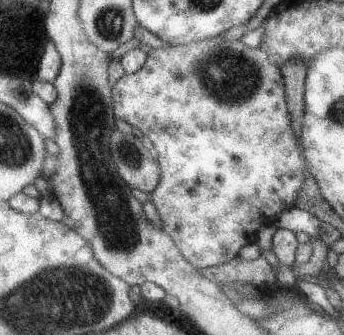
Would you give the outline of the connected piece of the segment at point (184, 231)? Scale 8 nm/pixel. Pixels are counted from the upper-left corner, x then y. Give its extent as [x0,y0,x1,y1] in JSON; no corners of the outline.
[112,35,304,270]

